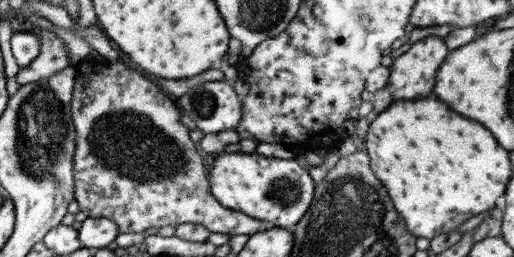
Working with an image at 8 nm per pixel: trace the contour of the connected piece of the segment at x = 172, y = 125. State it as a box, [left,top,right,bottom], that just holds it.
[70,55,270,236]

